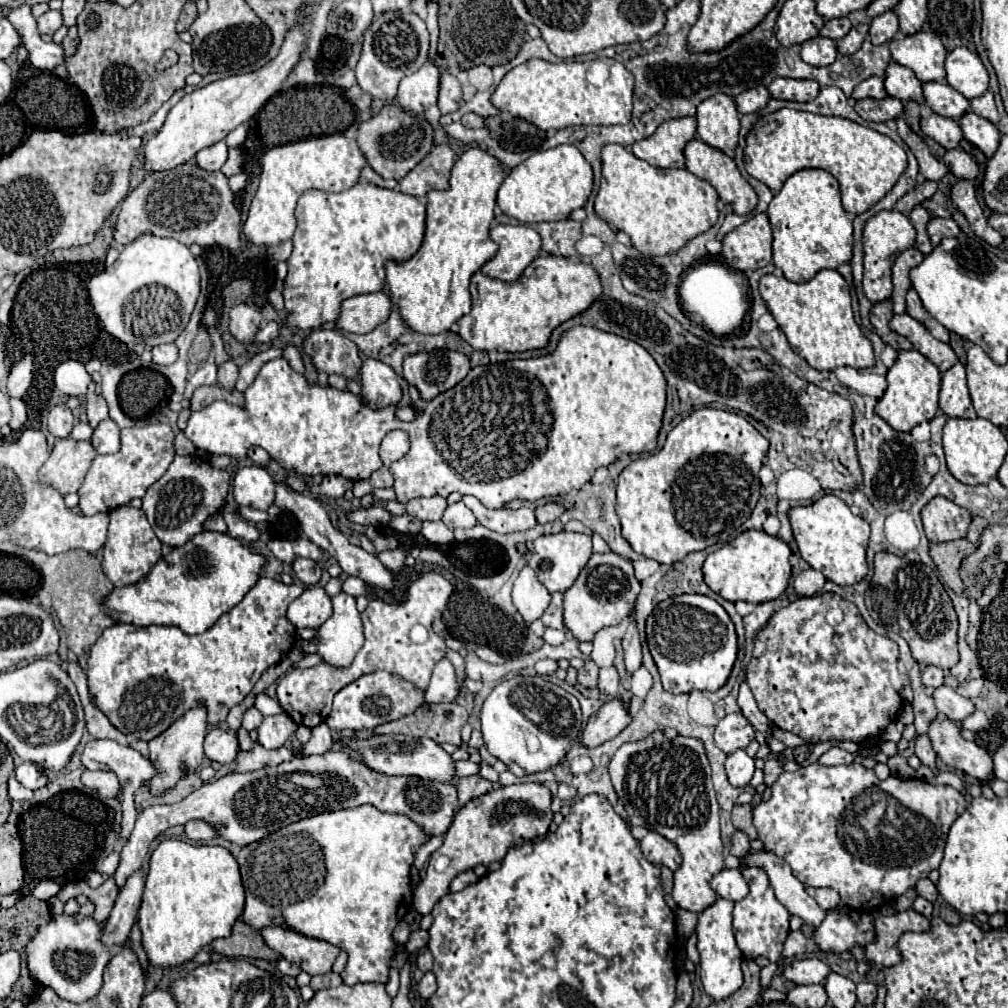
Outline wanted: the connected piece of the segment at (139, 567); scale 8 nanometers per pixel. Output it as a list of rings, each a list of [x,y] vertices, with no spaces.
[[[122,505],[110,511],[110,525],[108,525],[108,539],[104,543],[102,569],[114,587],[126,587],[142,581],[142,577],[150,573],[150,569],[158,563],[160,557],[162,557],[162,543],[152,531],[142,509]]]

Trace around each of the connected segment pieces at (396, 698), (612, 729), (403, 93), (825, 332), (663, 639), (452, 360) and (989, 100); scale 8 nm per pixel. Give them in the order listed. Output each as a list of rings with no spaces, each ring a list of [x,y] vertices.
[[[374,671],[374,673],[362,675],[360,679],[356,679],[354,683],[346,685],[336,693],[334,707],[326,723],[330,725],[330,729],[336,729],[336,731],[374,729],[386,721],[394,721],[408,713],[414,713],[420,705],[424,705],[424,693],[414,689],[412,683],[402,681],[400,677],[386,671]]]
[[[618,699],[608,701],[602,705],[600,711],[596,711],[590,717],[590,721],[586,723],[586,729],[582,731],[578,741],[582,741],[582,745],[586,745],[586,747],[602,745],[602,743],[614,739],[628,723],[630,723],[630,717],[628,717],[622,701],[618,701]]]
[[[432,59],[422,65],[412,75],[406,75],[400,81],[398,89],[398,103],[404,111],[414,113],[414,115],[424,115],[424,111],[432,105],[438,103],[438,85],[440,85],[440,75],[442,71],[436,67]]]
[[[824,269],[806,283],[792,283],[786,277],[764,275],[760,293],[792,349],[818,371],[834,371],[848,365],[854,369],[874,367],[874,345],[860,331],[852,313],[850,287],[838,271]]]
[[[678,595],[662,601],[646,621],[646,641],[660,671],[664,689],[676,695],[690,691],[718,691],[726,685],[738,655],[738,639],[730,615],[720,603],[706,595]]]
[[[450,349],[414,353],[404,359],[404,379],[418,387],[422,399],[426,401],[458,385],[468,371],[470,359],[464,353]]]
[[[986,91],[982,97],[972,99],[972,101],[970,101],[970,109],[972,109],[976,115],[980,115],[980,117],[992,121],[992,123],[998,123],[998,121],[1000,121],[998,109],[996,109],[996,103],[994,103],[994,95],[992,95],[990,91]]]

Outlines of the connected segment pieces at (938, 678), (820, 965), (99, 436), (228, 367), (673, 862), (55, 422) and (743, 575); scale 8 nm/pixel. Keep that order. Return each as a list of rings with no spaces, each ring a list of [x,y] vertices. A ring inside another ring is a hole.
[[[924,667],[922,669],[922,683],[926,687],[944,685],[944,679],[946,679],[946,673],[940,667]]]
[[[816,957],[804,959],[804,961],[800,959],[800,961],[794,961],[792,965],[788,965],[788,967],[784,969],[784,979],[786,979],[786,981],[792,981],[792,983],[796,983],[796,985],[824,983],[830,971],[832,971],[832,969],[830,969],[824,961],[820,961],[820,959],[816,959]]]
[[[104,419],[98,423],[92,435],[92,443],[98,453],[116,453],[120,449],[120,427],[114,419]]]
[[[232,359],[224,361],[222,365],[218,365],[218,383],[226,389],[234,389],[234,383],[238,379],[238,367]]]
[[[650,831],[640,841],[640,847],[642,847],[644,857],[654,865],[664,865],[664,867],[674,871],[682,863],[682,855],[678,853],[678,847],[674,843],[666,841],[666,837],[662,837],[660,833]]]
[[[56,405],[50,411],[50,415],[48,415],[48,431],[54,437],[60,437],[60,439],[68,437],[70,431],[72,431],[72,425],[74,425],[74,417],[64,405]]]
[[[744,531],[734,541],[708,555],[708,559],[704,561],[704,581],[714,593],[732,603],[772,601],[786,591],[792,577],[790,555],[792,551],[782,539],[772,537],[764,531]]]

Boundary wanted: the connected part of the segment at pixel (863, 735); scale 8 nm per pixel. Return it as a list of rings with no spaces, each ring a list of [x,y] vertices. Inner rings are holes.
[[[820,593],[798,597],[788,607],[772,613],[760,629],[758,639],[766,643],[766,653],[752,659],[746,673],[746,683],[758,703],[758,709],[772,721],[774,727],[804,737],[810,743],[830,739],[862,743],[878,737],[890,721],[898,717],[902,707],[902,689],[910,685],[910,677],[898,671],[898,645],[872,631],[862,619],[858,607],[836,593]]]

